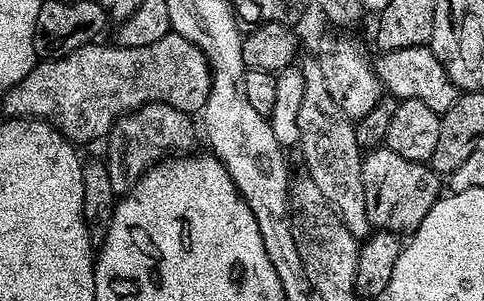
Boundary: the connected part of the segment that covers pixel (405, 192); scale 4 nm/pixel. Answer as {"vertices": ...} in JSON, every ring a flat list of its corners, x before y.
{"vertices":[[380,146,363,157,363,181,365,182,365,210,369,210,372,229,396,234,410,234,433,210,439,200,440,173,426,163,401,158,392,148]]}

